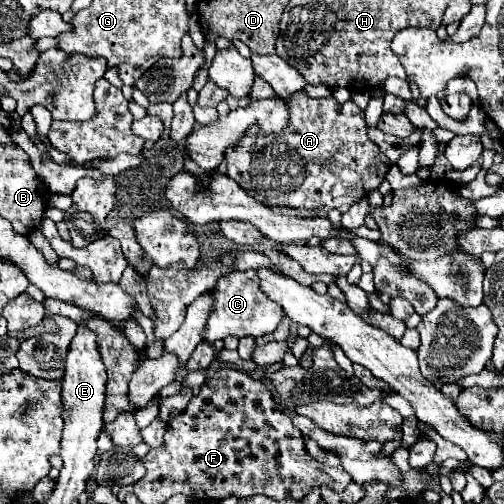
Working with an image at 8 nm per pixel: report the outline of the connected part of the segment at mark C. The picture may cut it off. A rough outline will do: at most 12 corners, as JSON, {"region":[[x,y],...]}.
{"region":[[255,270],[213,288],[203,338],[273,334],[285,314]]}

